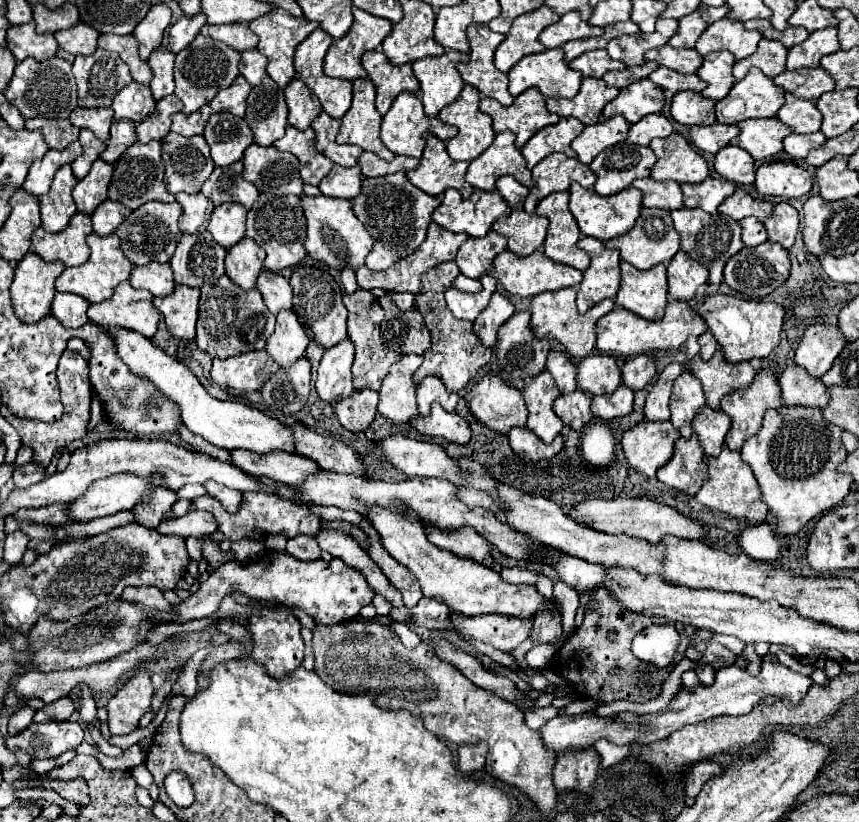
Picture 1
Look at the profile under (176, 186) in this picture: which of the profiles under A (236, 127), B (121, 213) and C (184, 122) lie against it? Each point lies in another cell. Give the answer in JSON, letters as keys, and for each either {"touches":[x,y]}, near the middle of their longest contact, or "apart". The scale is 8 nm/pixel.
{"A":{"touches":[209,150]},"B":"apart","C":{"touches":[184,135]}}

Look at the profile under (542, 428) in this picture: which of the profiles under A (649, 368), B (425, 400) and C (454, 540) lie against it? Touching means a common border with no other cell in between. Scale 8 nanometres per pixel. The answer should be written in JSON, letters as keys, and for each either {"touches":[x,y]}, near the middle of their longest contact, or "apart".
{"A":"apart","B":"apart","C":"apart"}

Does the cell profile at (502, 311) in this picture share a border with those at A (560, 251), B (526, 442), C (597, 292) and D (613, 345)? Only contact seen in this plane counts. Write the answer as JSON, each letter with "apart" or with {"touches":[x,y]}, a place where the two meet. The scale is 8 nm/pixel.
{"A":"apart","B":"apart","C":"apart","D":"apart"}

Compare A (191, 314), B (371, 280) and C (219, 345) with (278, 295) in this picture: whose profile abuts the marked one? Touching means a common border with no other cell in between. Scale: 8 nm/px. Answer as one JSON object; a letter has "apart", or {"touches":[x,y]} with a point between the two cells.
{"A":"apart","B":"apart","C":{"touches":[265,302]}}

